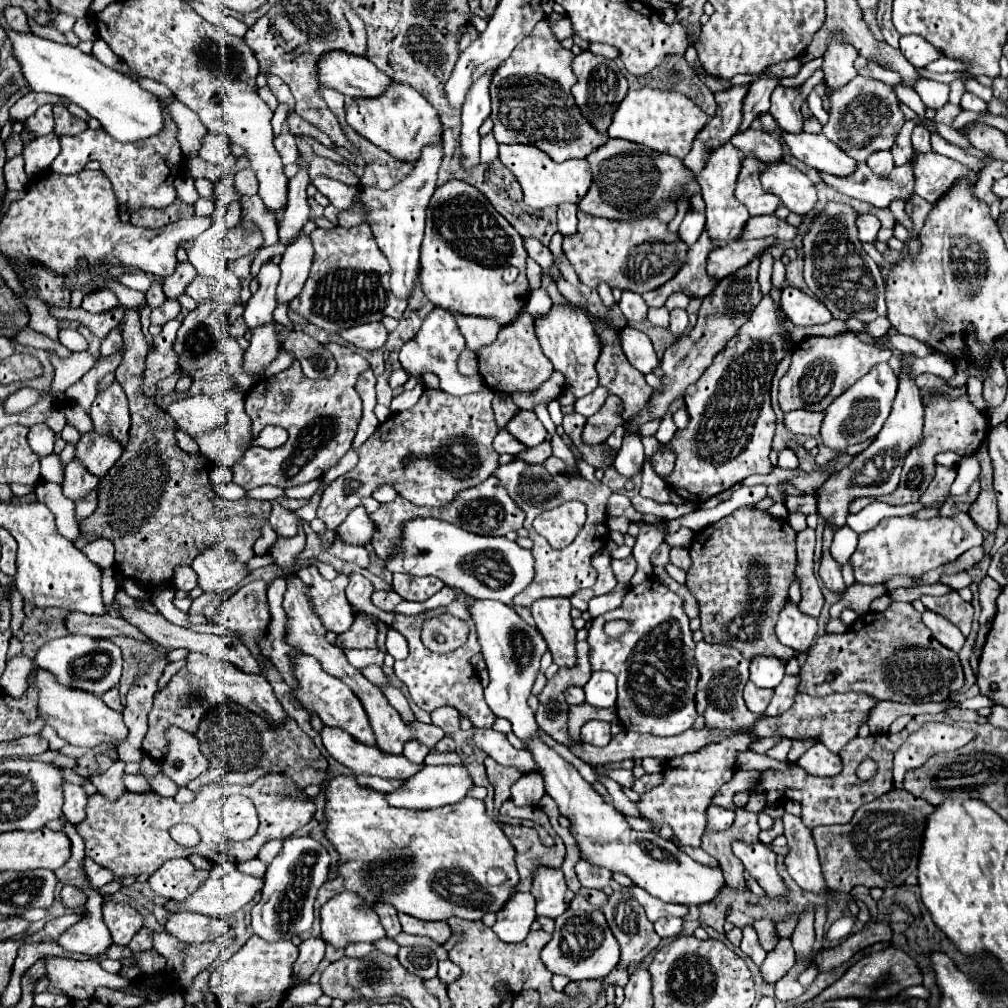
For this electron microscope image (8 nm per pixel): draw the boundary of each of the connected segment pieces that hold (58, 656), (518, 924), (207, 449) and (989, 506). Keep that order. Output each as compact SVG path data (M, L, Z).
M66 635L60 639L48 641L42 645L34 657L36 667L52 673L60 685L70 689L88 691L94 695L102 695L104 691L118 687L122 677L122 653L120 647L114 645L110 639L94 639L88 635Z
M514 893L510 901L498 911L496 925L492 927L494 933L504 943L520 943L526 939L530 925L536 919L534 913L534 897L530 893Z
M240 391L224 393L220 405L228 415L226 427L196 437L196 443L210 461L230 469L252 447L256 437L252 435L252 423L244 411L244 395Z
M984 447L976 451L976 457L980 463L980 495L970 505L968 515L980 529L994 533L998 529L998 507L996 507L996 495L992 489L992 465Z

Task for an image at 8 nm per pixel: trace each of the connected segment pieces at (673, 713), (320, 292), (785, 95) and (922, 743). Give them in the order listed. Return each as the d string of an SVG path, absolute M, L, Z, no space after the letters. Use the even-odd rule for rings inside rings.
M654 577L646 579L642 585L632 587L628 595L624 597L622 607L608 611L592 621L592 627L588 631L588 643L592 647L590 663L592 671L610 671L618 677L618 701L616 711L618 719L626 729L638 731L638 733L650 733L650 735L678 735L688 731L698 713L696 713L696 681L698 681L698 665L694 659L694 647L692 631L688 627L680 627L678 623L690 623L688 615L684 613L684 599L672 593L668 587L660 585ZM610 619L624 619L630 623L630 629L620 637L608 637L604 633L604 625Z
M366 223L352 229L318 227L310 237L314 245L314 263L304 289L290 303L296 313L328 333L340 333L362 323L382 321L384 317L402 317L408 301L400 301L392 295L388 259L378 249Z
M818 69L800 89L794 89L794 87L776 87L772 91L772 105L768 109L768 113L774 117L774 121L778 123L780 129L784 129L786 133L800 133L802 131L802 113L800 113L800 107L802 107L802 101L808 97L808 93L824 79L824 73L822 69Z
M924 723L916 733L912 733L894 757L894 779L896 787L904 789L904 775L912 769L922 767L932 755L956 751L976 739L972 729L962 729L946 723Z

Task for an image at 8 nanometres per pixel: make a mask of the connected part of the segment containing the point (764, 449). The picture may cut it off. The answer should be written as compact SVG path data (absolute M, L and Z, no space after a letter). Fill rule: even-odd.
M770 295L762 297L750 321L742 325L738 335L728 341L726 349L714 357L704 375L686 389L684 401L690 421L684 431L676 431L668 445L676 453L676 467L666 479L668 485L674 487L682 499L690 503L704 503L738 481L744 481L750 473L772 473L774 465L768 455L772 449L776 415L770 401L770 387L776 365L786 355L784 337L788 335L792 343L798 343L812 335L836 337L848 331L850 329L840 319L816 327L792 327L786 315L778 313L776 301Z

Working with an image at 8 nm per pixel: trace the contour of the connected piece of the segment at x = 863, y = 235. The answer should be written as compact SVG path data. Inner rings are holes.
M860 215L856 219L856 227L858 227L858 239L862 243L874 243L876 241L876 233L880 229L880 221L874 215Z

